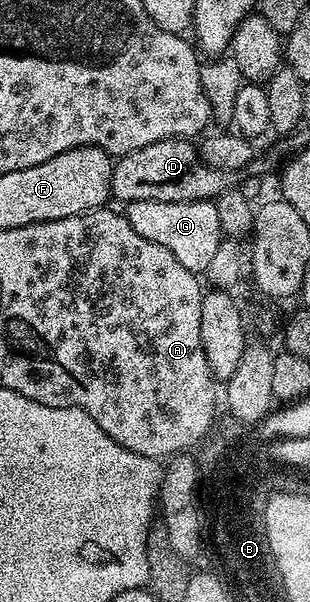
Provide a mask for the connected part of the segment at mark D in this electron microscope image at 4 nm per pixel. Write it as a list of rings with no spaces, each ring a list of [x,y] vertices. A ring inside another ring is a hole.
[[[189,139],[161,140],[152,142],[132,154],[121,157],[115,163],[114,177],[112,178],[111,193],[119,196],[122,202],[132,200],[159,200],[160,202],[184,202],[185,200],[214,200],[221,192],[231,187],[231,173],[220,170],[216,166],[208,166],[201,158],[199,149],[194,148]]]

